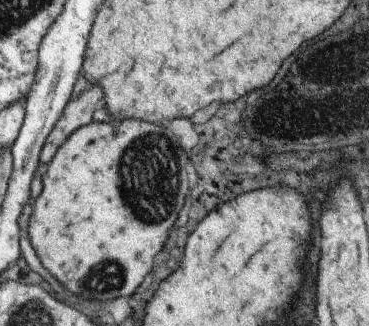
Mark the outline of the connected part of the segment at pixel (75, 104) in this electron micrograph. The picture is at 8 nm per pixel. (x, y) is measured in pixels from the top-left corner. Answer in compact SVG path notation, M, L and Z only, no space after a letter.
M94 86L86 90L82 96L69 100L62 110L61 118L58 118L51 132L46 136L39 153L38 164L48 164L54 152L70 137L70 134L92 122L94 104L100 100L100 96L102 96L100 90Z

